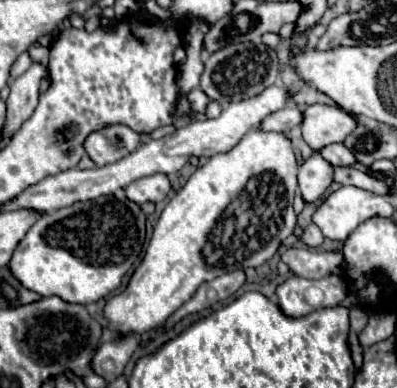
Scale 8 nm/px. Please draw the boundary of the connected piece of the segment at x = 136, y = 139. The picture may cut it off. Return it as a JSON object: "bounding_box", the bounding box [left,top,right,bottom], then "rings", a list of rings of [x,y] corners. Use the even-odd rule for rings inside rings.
{"bounding_box":[83,124,141,166],"rings":[[[119,124],[119,126],[103,126],[103,130],[91,132],[85,138],[83,148],[97,166],[105,166],[113,164],[113,160],[121,160],[127,154],[135,152],[139,144],[141,136],[133,132],[129,126]]]}

